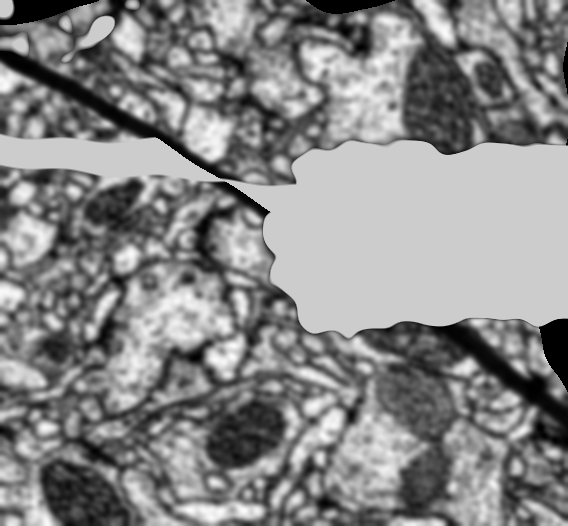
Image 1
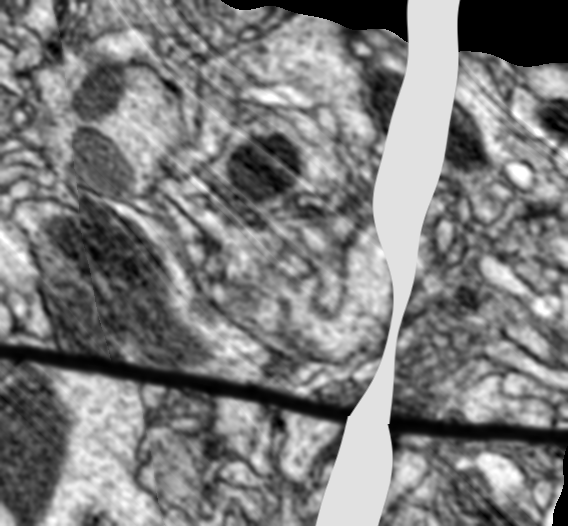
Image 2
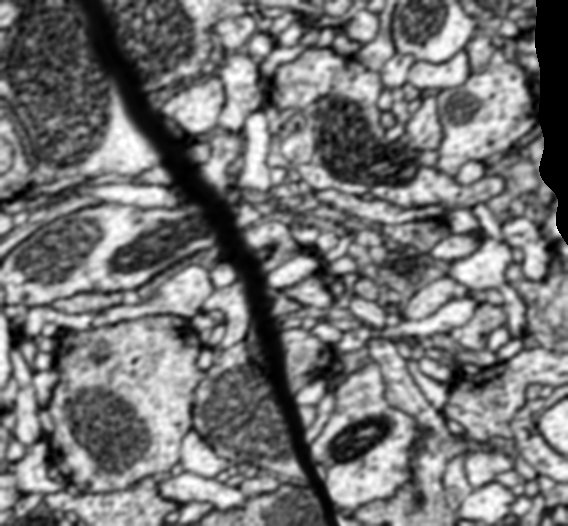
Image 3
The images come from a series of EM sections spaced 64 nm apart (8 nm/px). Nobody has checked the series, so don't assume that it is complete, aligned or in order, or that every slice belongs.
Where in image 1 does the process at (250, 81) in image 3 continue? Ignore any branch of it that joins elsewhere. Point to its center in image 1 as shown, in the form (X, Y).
(174, 106)

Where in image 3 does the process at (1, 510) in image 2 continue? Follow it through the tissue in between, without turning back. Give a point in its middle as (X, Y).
(1, 17)

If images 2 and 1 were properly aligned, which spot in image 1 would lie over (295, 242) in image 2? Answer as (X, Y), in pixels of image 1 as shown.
(214, 370)

